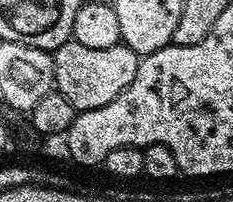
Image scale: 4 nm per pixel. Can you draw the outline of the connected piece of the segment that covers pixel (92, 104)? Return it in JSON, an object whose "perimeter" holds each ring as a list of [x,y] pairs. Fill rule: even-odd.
{"perimeter":[[[70,40],[63,43],[58,50],[52,51],[52,55],[56,93],[62,94],[77,112],[111,104],[111,100],[115,100],[119,92],[126,90],[131,80],[135,80],[135,72],[141,63],[139,55],[124,44],[111,48],[86,48],[83,44]]]}

